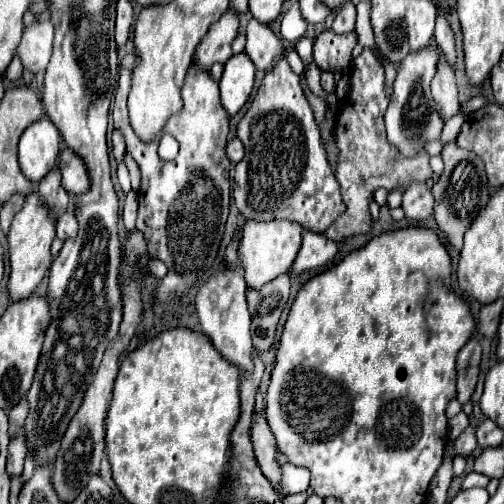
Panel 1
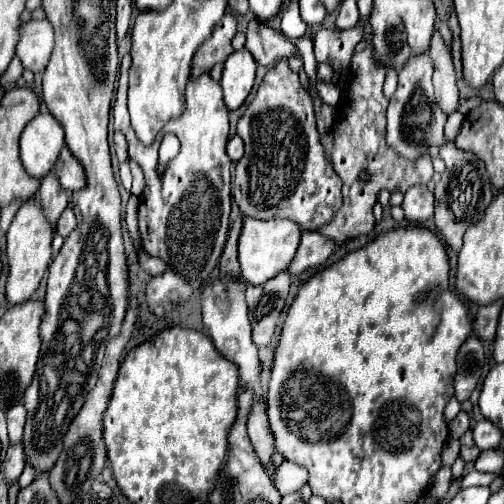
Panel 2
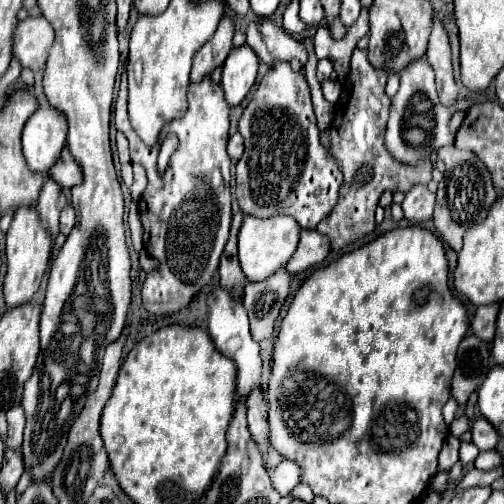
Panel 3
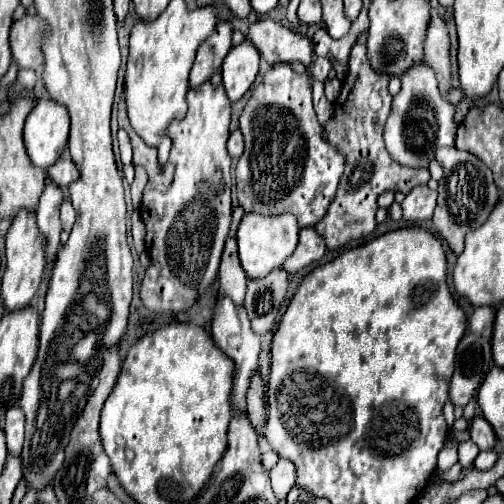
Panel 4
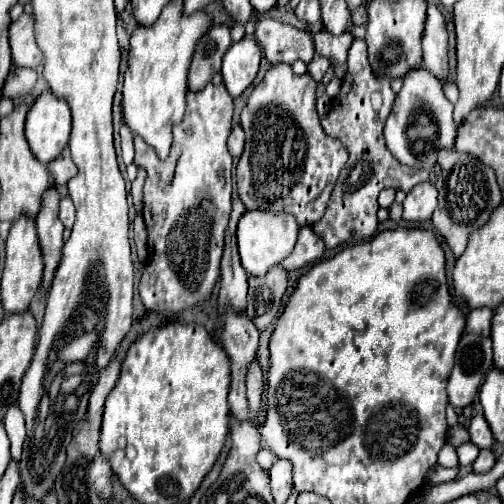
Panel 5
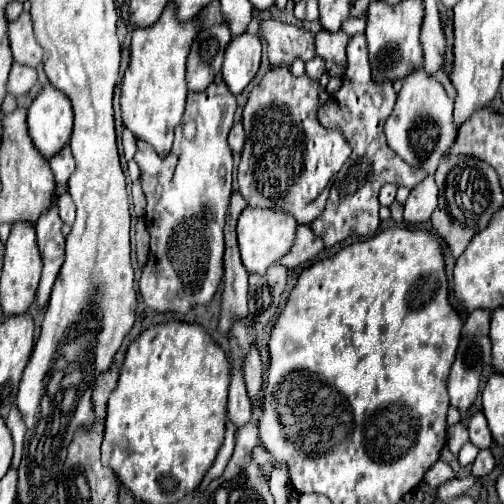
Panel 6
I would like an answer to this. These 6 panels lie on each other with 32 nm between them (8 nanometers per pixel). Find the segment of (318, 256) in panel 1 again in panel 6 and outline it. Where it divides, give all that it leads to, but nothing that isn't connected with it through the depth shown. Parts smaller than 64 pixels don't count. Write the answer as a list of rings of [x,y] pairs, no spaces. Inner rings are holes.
[[[298,226],[296,230],[296,242],[292,246],[292,252],[280,260],[282,266],[286,268],[298,268],[314,262],[324,248],[324,242],[312,232],[310,226]]]

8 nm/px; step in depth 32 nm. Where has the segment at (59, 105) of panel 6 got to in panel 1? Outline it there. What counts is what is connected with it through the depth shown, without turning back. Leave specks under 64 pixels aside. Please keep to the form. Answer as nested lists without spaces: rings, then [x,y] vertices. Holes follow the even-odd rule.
[[[44,118],[38,124],[30,124],[18,144],[18,162],[22,174],[38,184],[52,164],[56,164],[60,152],[60,132],[52,126],[52,120]]]

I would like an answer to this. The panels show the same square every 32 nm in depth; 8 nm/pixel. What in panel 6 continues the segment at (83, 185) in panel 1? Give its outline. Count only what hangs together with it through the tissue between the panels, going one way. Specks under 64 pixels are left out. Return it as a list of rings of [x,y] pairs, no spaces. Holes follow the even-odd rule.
[[[64,146],[62,152],[58,152],[58,154],[52,158],[50,168],[52,168],[52,172],[54,172],[56,184],[58,184],[60,188],[64,188],[66,182],[68,182],[68,178],[70,178],[70,176],[74,174],[74,170],[76,170],[76,164],[74,164],[74,160],[72,160],[72,154],[70,154],[70,148],[68,148],[68,146]]]

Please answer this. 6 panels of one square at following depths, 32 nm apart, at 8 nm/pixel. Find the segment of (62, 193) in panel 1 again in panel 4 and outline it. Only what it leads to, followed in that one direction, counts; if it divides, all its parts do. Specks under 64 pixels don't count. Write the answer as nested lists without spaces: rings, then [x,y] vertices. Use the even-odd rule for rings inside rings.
[[[50,180],[40,196],[40,204],[36,210],[38,216],[38,226],[42,234],[48,240],[48,270],[52,268],[52,262],[56,260],[56,252],[60,248],[60,204],[64,202],[62,190]]]

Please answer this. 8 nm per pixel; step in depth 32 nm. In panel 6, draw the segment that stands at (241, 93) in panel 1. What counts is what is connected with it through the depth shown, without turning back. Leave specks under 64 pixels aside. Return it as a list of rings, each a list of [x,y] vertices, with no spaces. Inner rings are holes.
[[[244,32],[242,36],[232,38],[232,42],[228,44],[222,64],[222,76],[234,96],[238,96],[256,76],[260,66],[260,52],[262,46],[256,34]]]

